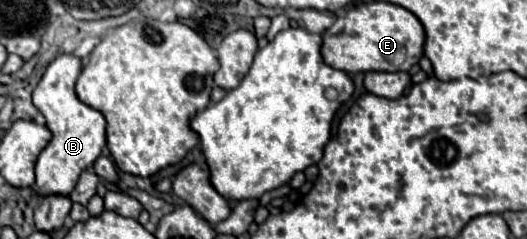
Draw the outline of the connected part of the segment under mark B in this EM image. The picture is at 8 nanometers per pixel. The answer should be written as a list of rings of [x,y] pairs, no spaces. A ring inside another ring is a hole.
[[[59,55],[51,61],[39,85],[33,91],[33,105],[45,115],[45,125],[53,133],[51,143],[41,151],[37,167],[35,167],[35,189],[39,197],[61,195],[69,197],[75,189],[77,179],[83,171],[87,171],[95,159],[101,155],[105,147],[105,117],[79,101],[75,93],[75,81],[81,73],[81,59],[73,55]]]

